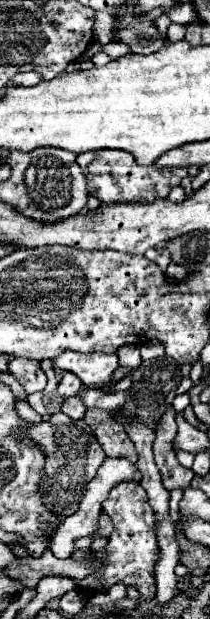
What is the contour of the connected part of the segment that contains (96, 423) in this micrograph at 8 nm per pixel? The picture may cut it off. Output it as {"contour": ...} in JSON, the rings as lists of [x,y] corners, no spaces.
{"contour":[[[88,408],[84,412],[84,422],[100,440],[100,446],[106,456],[126,456],[128,460],[136,462],[136,448],[132,440],[128,438],[124,428],[114,420],[114,416],[110,416],[108,410]]]}

